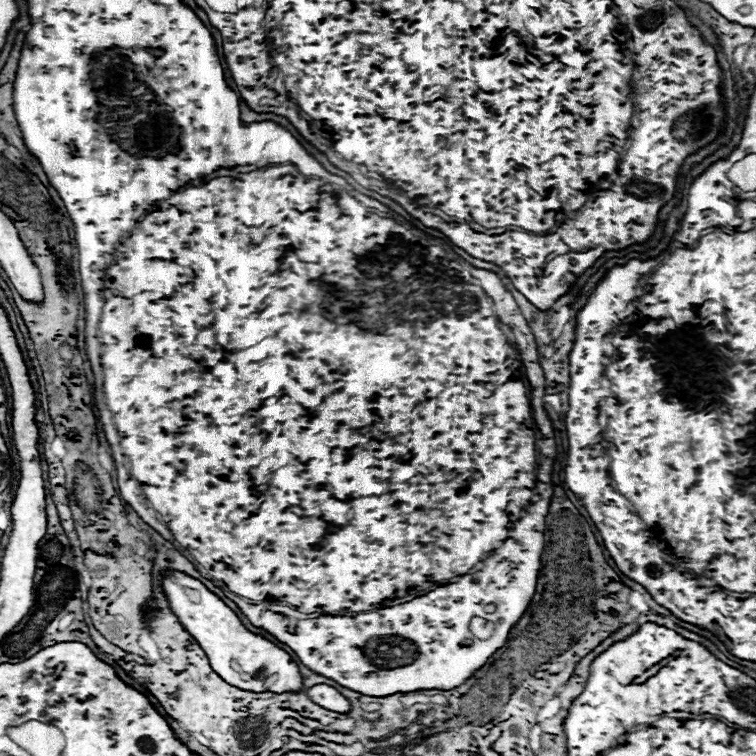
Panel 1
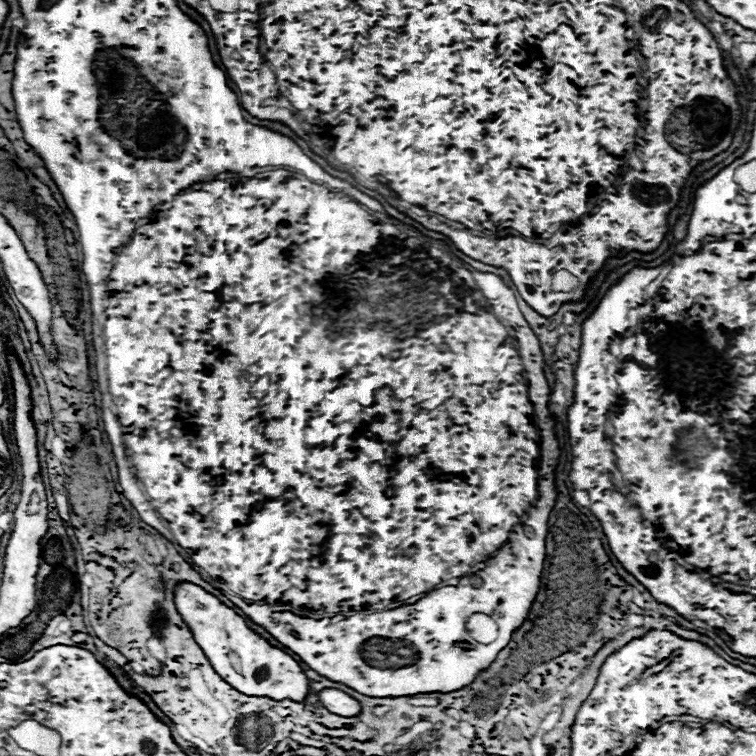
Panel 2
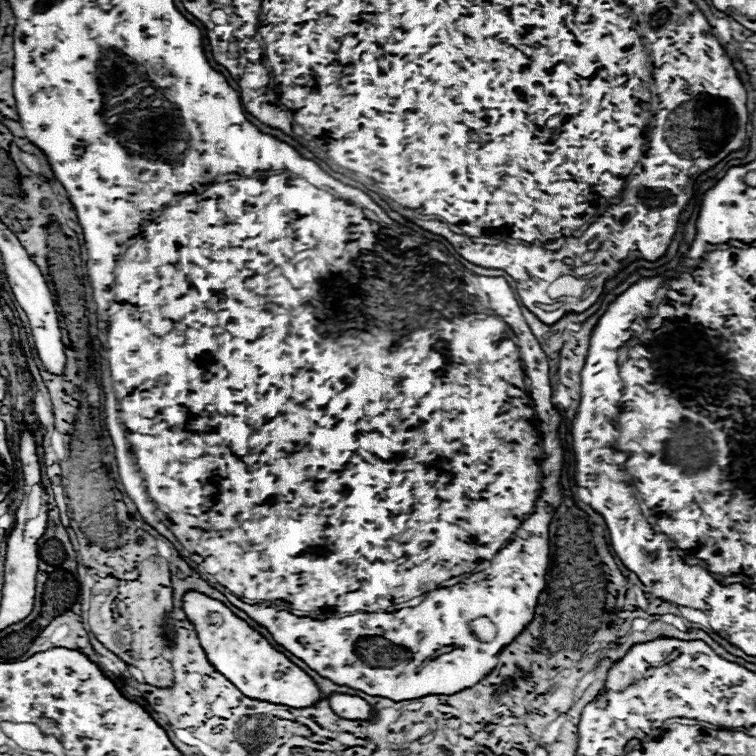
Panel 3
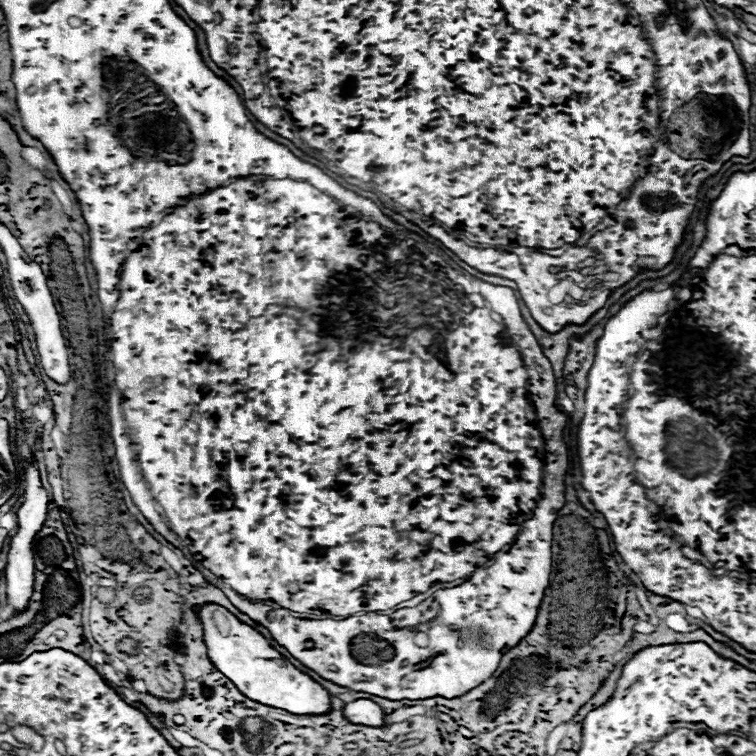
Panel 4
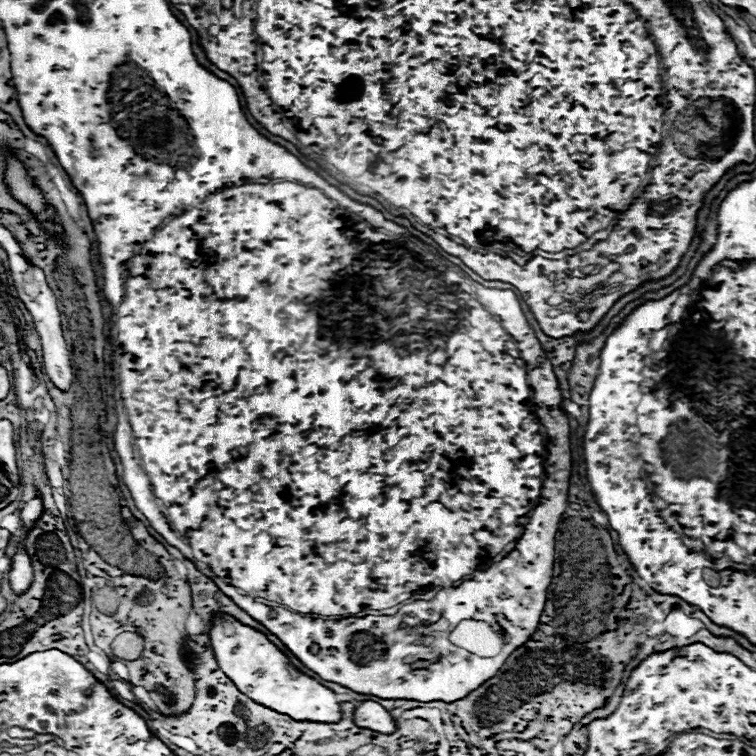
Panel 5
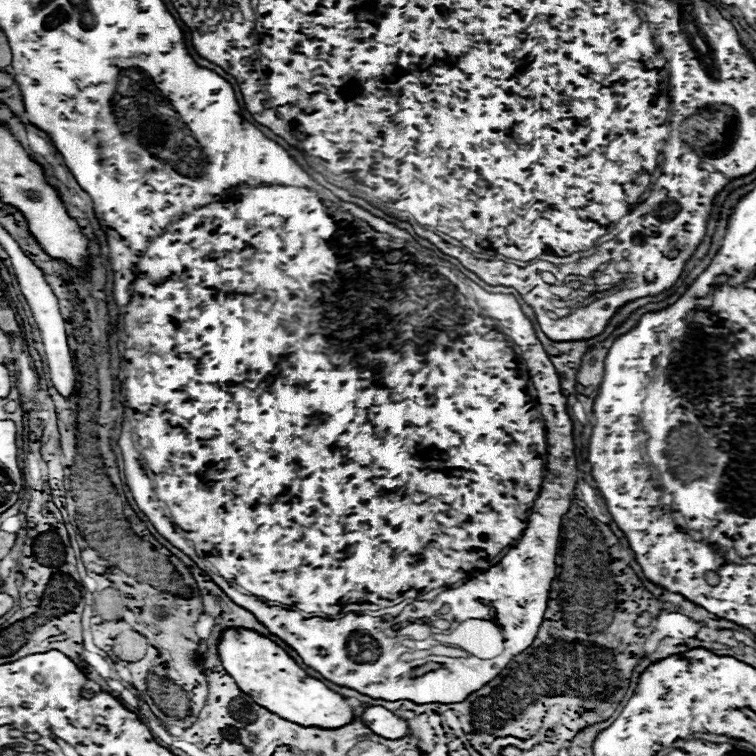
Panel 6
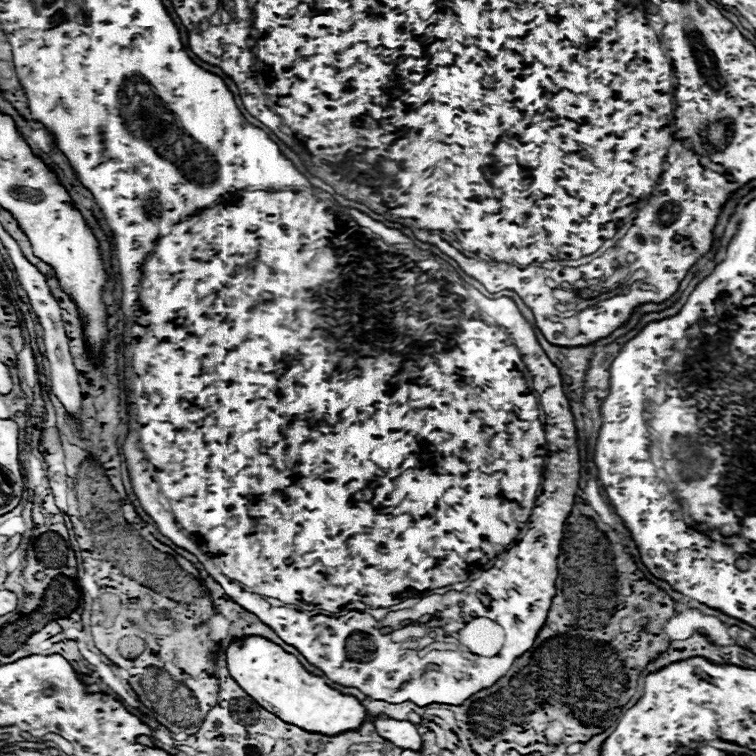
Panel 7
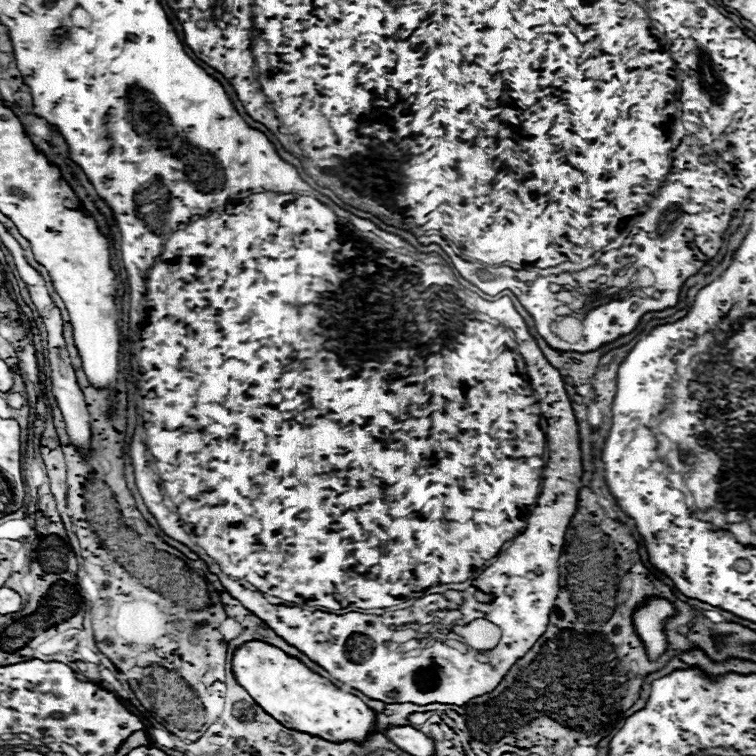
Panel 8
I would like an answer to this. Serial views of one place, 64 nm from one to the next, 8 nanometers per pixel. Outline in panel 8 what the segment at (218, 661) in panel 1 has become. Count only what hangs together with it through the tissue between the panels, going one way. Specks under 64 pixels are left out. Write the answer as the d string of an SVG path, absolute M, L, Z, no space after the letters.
M258 640L246 642L244 646L240 646L236 650L236 654L232 658L232 670L234 670L234 676L240 682L240 686L244 686L244 690L248 690L248 694L256 700L256 704L260 704L276 722L280 722L282 726L286 726L290 730L306 732L310 736L318 736L318 738L328 740L328 742L352 740L356 744L366 742L366 738L376 730L376 724L378 724L376 714L360 698L340 690L330 680L326 680L320 674L312 672L300 660L284 654L276 646L270 646L266 642L258 642Z

